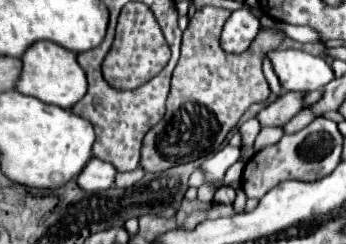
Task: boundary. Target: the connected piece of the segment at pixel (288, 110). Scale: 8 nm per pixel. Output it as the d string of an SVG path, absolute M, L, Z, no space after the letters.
M286 92L276 102L266 106L262 112L258 112L260 126L284 126L290 118L294 118L302 108L302 92Z

